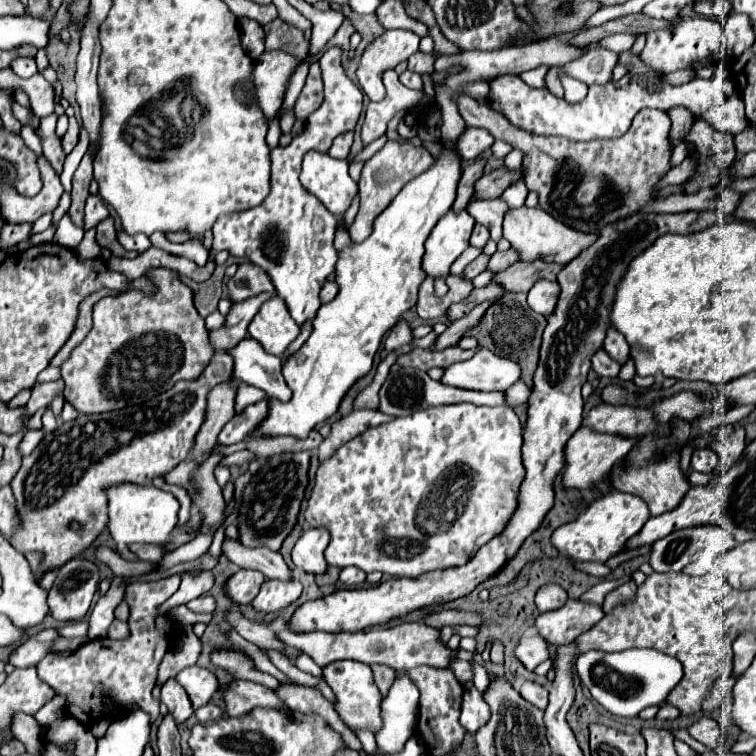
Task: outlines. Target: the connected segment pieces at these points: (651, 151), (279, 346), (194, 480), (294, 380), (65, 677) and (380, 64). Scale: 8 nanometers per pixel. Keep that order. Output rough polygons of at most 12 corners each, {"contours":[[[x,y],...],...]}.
{"contours":[[[470,96],[466,126],[524,152],[528,190],[580,232],[640,212],[672,170],[670,118],[616,140],[514,128]],[[278,296],[262,304],[248,334],[282,356],[300,336]],[[212,454],[200,468],[182,460],[164,474],[182,486],[202,526],[226,520],[226,502],[214,478],[222,456]],[[454,142],[350,242],[340,292],[282,366],[250,438],[306,438],[418,300],[424,240],[462,172]],[[181,573],[132,582],[130,636],[48,654],[38,676],[84,726],[152,696],[168,650],[154,626]],[[386,30],[366,46],[356,76],[382,100],[382,72],[410,58],[414,33]]]}

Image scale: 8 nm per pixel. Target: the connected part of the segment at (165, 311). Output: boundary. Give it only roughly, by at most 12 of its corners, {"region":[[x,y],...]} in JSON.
{"region":[[150,270],[152,298],[94,304],[60,366],[100,414],[198,378],[214,350],[192,290]]}

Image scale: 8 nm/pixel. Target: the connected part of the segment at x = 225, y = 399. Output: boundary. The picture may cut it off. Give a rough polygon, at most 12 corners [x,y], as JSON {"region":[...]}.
{"region":[[238,380],[208,392],[206,420],[190,458],[204,462],[216,436],[234,416]]}

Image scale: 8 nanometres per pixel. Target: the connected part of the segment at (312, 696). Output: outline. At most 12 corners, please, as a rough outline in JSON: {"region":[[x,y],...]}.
{"region":[[280,684],[276,696],[288,708],[320,714],[350,750],[362,748],[318,688]]}

